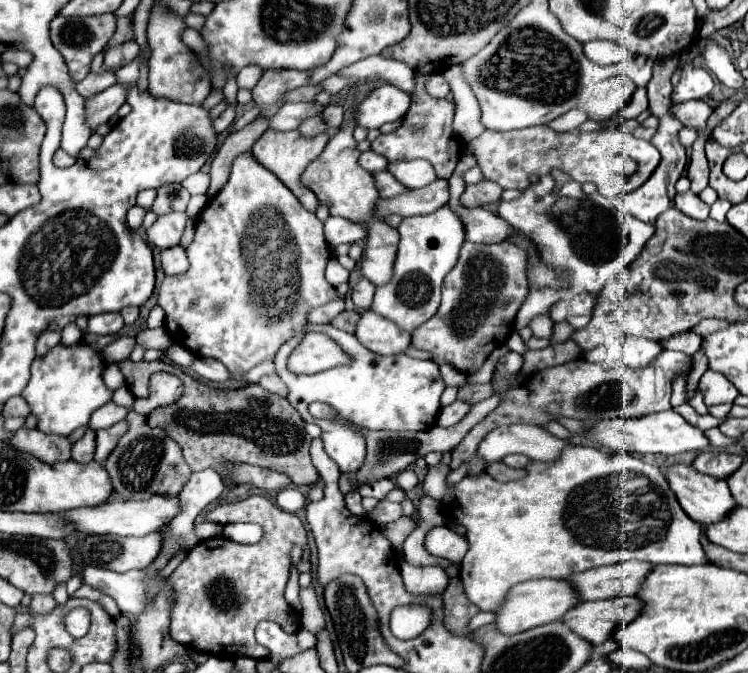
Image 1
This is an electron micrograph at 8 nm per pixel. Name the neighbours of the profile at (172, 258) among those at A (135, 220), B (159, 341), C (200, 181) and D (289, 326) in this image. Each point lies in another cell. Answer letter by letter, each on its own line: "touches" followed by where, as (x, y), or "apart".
A: apart
B: apart
C: apart
D: touches (184, 270)

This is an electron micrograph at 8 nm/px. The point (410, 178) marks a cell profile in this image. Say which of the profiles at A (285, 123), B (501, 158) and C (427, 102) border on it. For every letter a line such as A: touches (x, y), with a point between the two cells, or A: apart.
A: apart
B: apart
C: touches (416, 159)

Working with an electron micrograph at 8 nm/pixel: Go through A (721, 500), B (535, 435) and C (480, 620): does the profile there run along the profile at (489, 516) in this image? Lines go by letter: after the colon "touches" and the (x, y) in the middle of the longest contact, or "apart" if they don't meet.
A: touches (678, 500)
B: touches (550, 460)
C: touches (487, 611)

